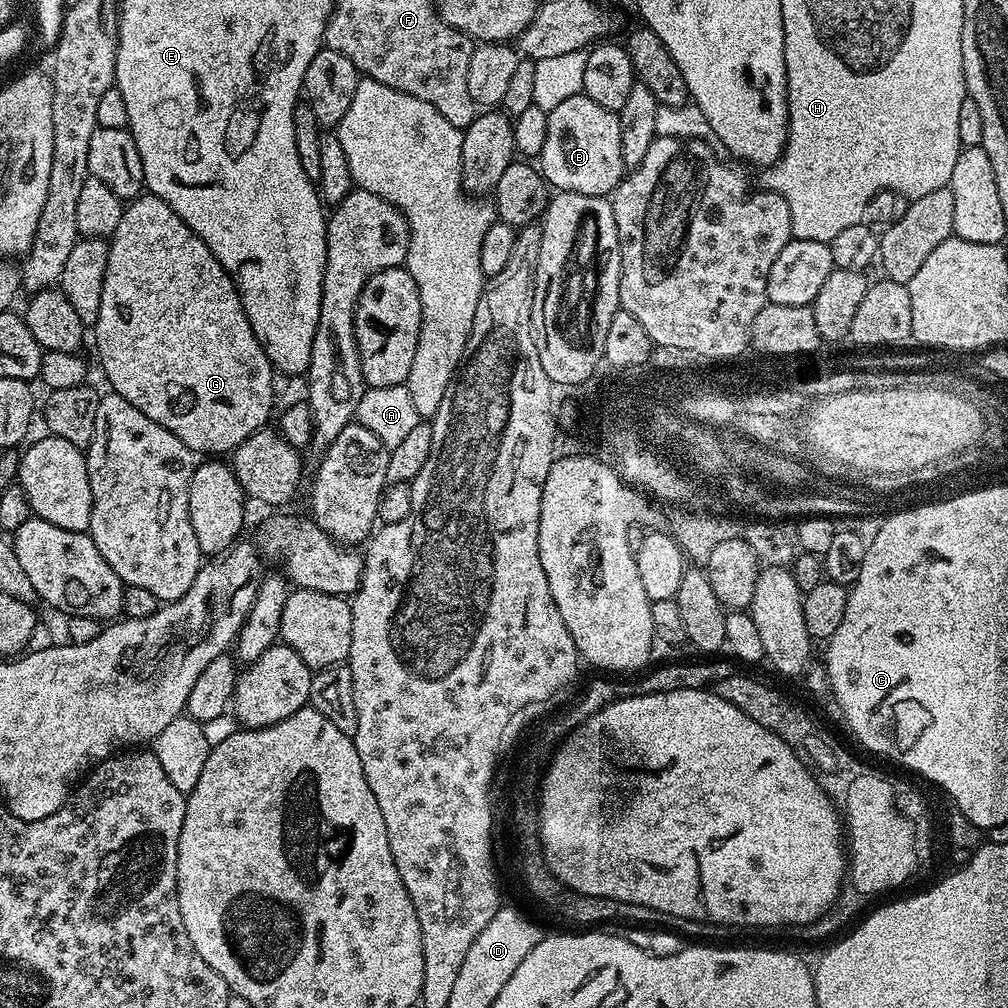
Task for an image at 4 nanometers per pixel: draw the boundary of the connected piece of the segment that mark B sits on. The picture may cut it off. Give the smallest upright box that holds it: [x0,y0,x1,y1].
[538,94,626,197]

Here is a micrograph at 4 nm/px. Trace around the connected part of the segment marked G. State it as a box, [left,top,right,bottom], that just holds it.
[94,194,274,454]

